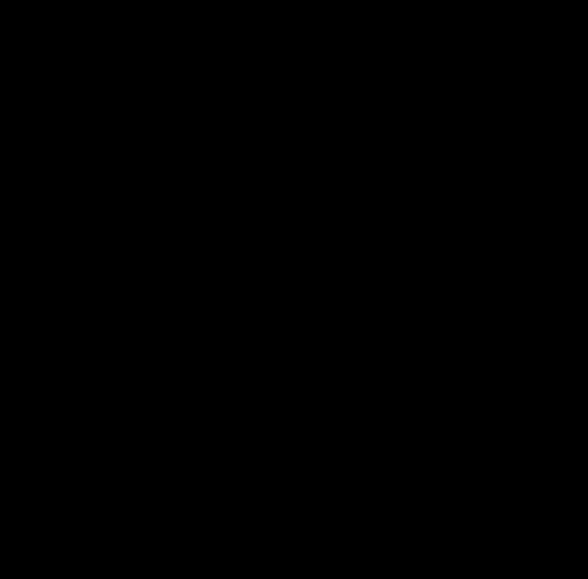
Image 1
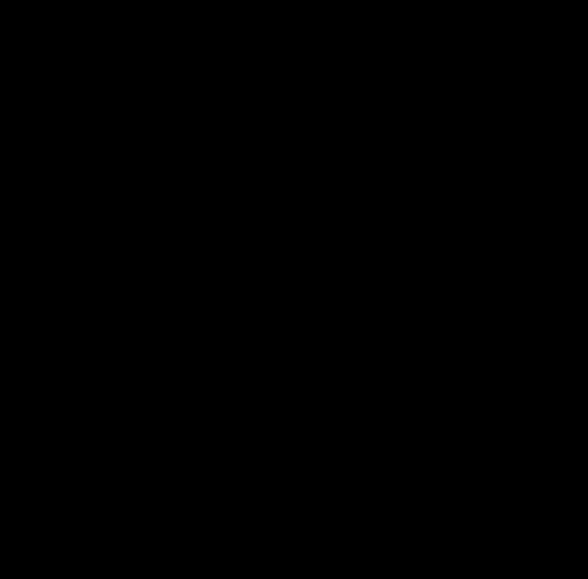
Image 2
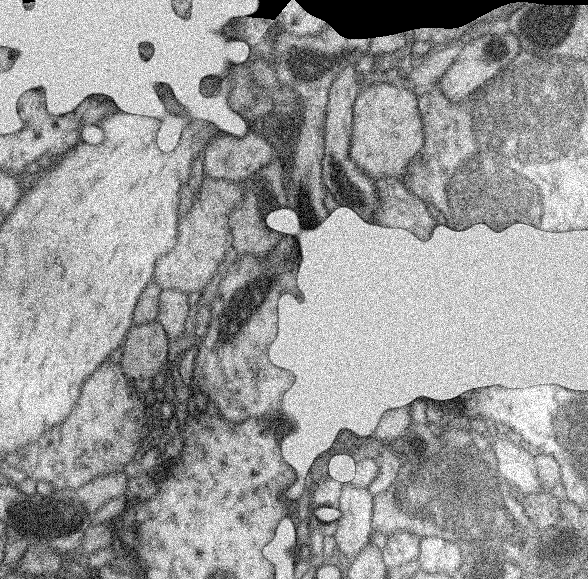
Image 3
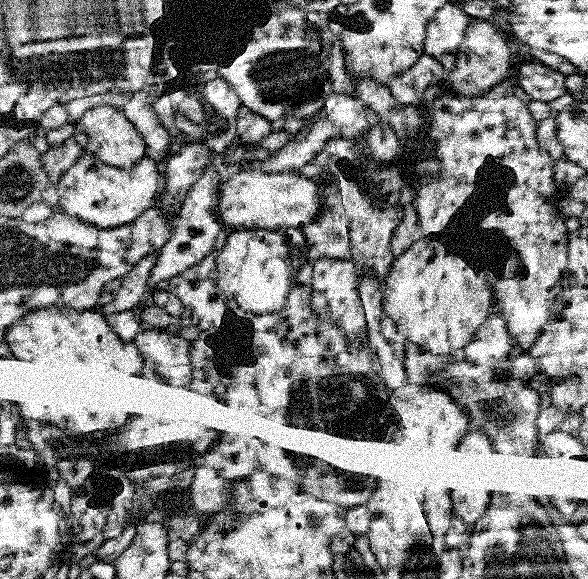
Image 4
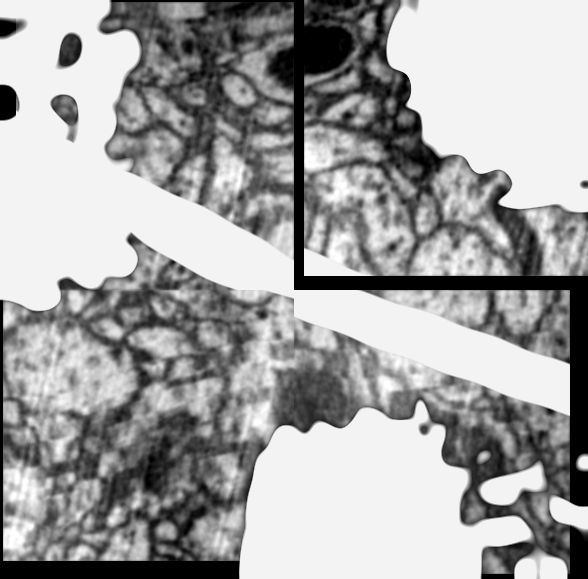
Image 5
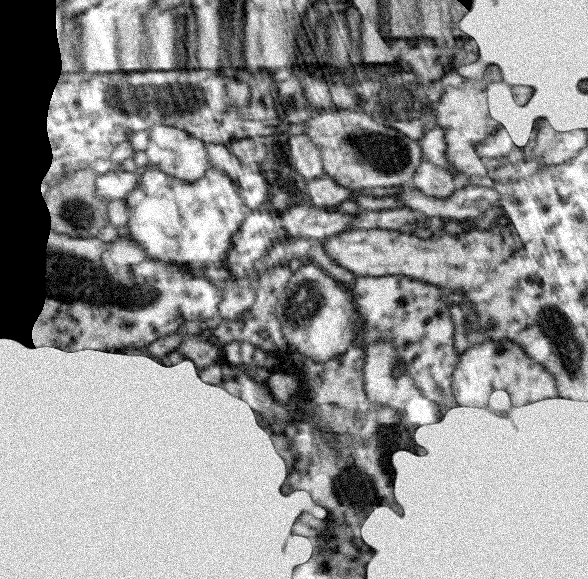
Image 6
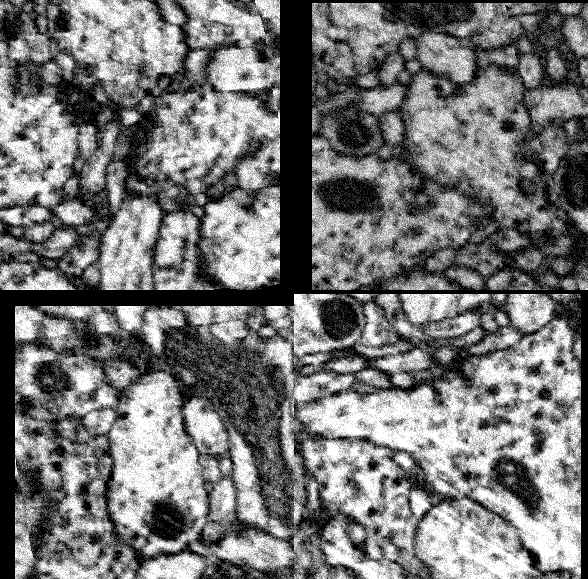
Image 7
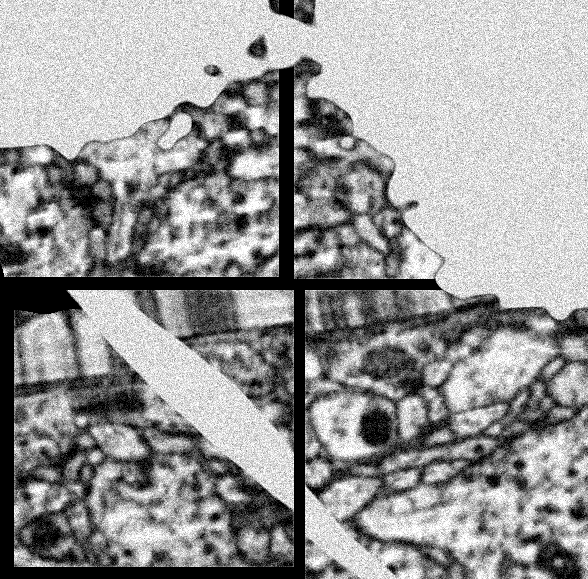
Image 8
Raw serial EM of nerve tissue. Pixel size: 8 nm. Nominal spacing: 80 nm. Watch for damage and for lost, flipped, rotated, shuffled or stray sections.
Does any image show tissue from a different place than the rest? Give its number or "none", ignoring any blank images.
3

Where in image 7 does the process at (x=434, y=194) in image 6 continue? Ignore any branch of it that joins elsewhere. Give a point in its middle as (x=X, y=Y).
(x=378, y=334)

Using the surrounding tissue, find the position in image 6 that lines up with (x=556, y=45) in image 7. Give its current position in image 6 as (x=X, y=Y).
(x=286, y=168)

